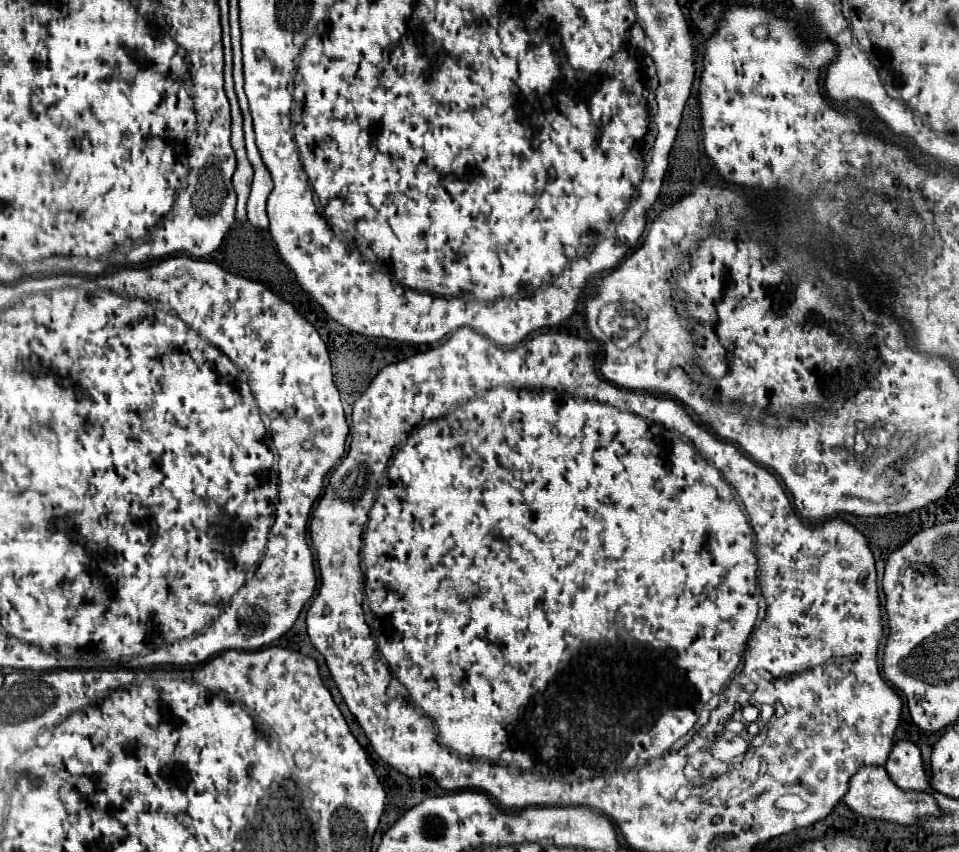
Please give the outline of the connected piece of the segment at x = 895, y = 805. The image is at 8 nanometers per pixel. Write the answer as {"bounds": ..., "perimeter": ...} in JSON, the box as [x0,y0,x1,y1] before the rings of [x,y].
{"bounds":[842,765,940,825],"perimeter":[[[866,765],[858,769],[858,773],[850,779],[850,789],[842,797],[842,801],[858,815],[868,819],[882,819],[892,821],[898,825],[914,825],[924,815],[936,815],[940,813],[934,797],[930,793],[916,793],[916,791],[904,791],[898,785],[892,783],[886,769],[880,765]]]}

